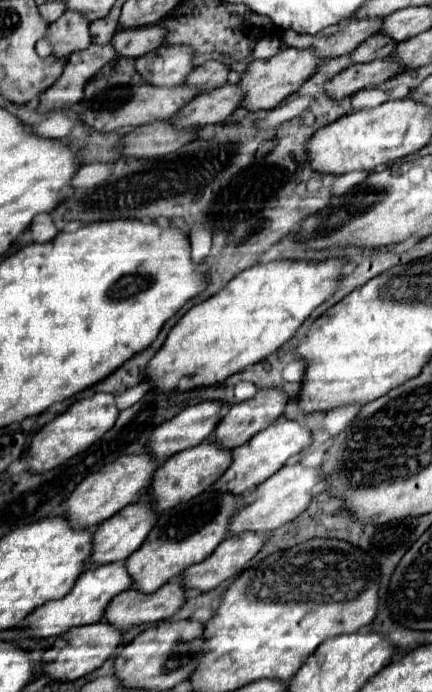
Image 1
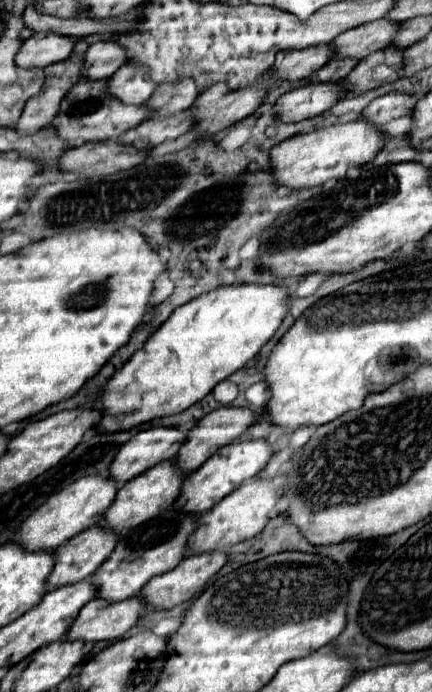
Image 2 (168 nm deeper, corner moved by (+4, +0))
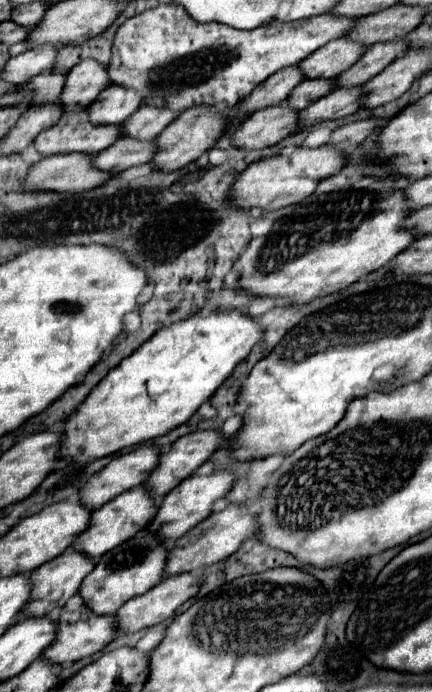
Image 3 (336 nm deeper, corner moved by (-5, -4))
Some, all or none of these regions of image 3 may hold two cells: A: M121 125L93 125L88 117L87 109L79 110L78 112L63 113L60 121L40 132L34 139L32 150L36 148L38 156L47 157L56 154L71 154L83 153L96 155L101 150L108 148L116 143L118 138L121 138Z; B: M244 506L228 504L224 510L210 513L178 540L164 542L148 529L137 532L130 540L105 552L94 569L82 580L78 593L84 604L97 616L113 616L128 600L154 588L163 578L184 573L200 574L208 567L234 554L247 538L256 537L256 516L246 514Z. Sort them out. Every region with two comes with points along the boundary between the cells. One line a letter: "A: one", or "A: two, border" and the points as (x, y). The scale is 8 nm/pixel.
A: one
B: two, border (170, 544), (163, 568), (164, 577)

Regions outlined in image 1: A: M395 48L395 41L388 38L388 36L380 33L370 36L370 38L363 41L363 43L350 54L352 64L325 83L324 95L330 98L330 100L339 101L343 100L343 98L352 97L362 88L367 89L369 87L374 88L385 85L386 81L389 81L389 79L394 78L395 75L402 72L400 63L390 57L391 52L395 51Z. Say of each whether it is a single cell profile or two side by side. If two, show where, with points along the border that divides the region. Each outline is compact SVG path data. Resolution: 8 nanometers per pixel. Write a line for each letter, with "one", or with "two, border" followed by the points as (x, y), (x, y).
A: two, border (389, 57), (370, 61), (352, 63)

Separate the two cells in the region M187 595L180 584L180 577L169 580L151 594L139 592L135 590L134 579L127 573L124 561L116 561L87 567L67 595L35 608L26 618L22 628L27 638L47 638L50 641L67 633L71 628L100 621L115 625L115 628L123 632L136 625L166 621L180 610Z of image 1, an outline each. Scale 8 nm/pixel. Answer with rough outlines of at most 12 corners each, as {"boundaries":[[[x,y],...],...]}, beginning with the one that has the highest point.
{"boundaries":[[[124,561],[87,567],[67,595],[35,608],[27,638],[53,641],[102,621],[132,587]],[[175,577],[151,594],[128,588],[102,621],[126,631],[176,614],[188,593]]]}

